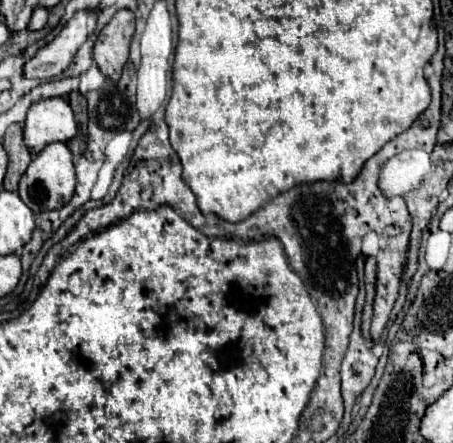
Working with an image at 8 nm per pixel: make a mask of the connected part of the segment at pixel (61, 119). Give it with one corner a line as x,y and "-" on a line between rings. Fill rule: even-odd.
50,98
36,102
28,110
24,144
30,154
40,154
52,142
68,142
76,136
76,122
68,100

